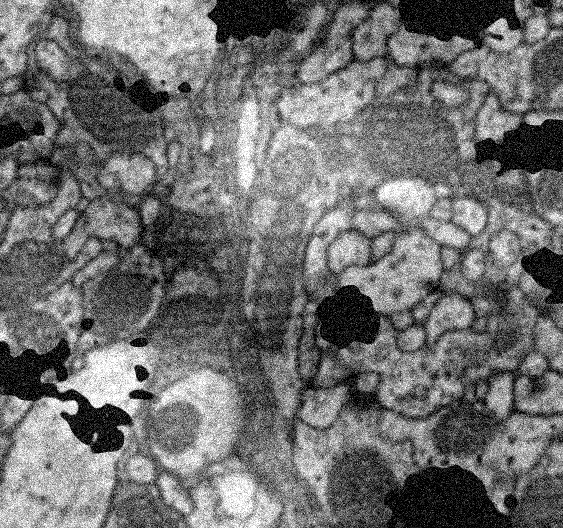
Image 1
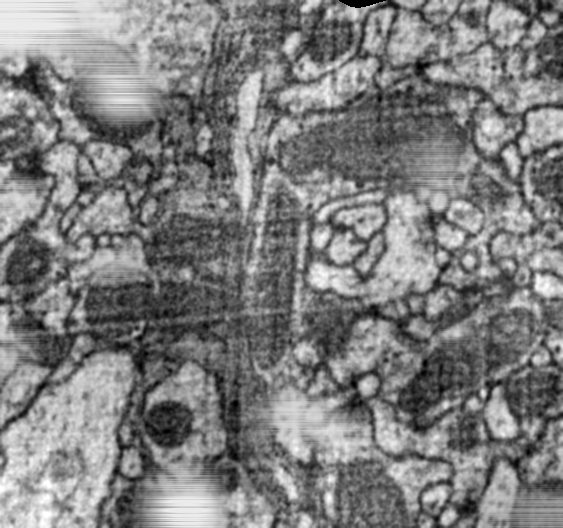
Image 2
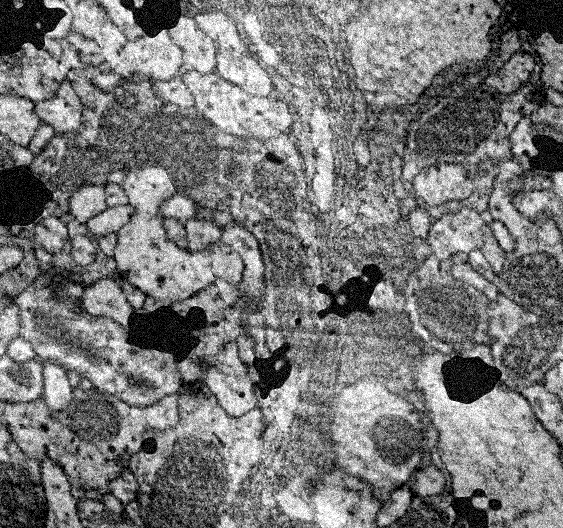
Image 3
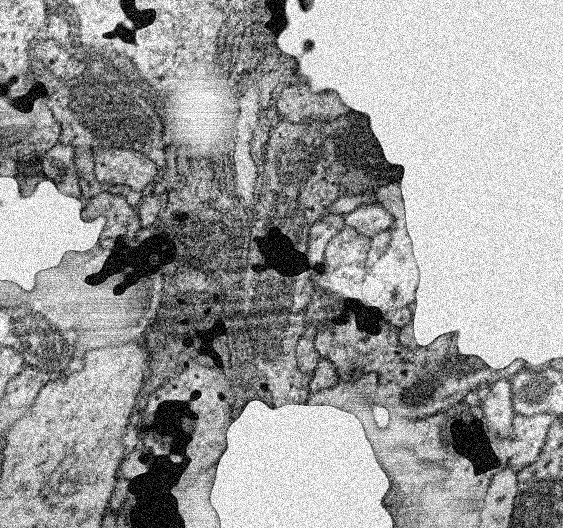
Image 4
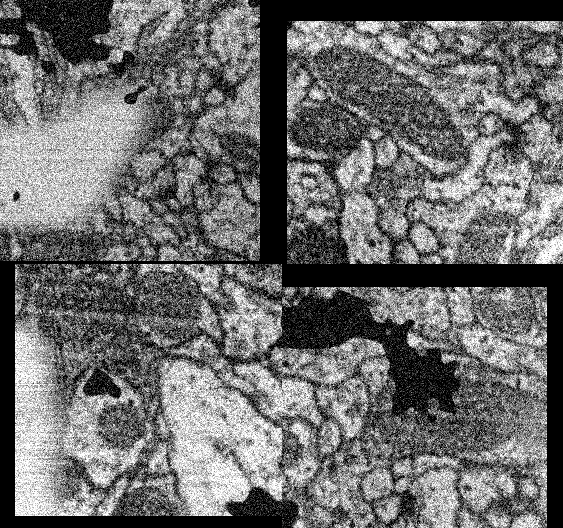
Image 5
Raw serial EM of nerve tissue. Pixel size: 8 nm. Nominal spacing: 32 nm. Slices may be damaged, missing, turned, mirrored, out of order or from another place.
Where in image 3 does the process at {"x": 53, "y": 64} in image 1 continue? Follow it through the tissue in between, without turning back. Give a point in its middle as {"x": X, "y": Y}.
{"x": 516, "y": 70}

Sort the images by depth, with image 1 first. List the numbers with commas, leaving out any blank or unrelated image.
1, 3, 4, 2, 5

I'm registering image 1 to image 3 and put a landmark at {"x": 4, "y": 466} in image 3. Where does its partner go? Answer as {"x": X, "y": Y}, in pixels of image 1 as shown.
{"x": 552, "y": 479}

